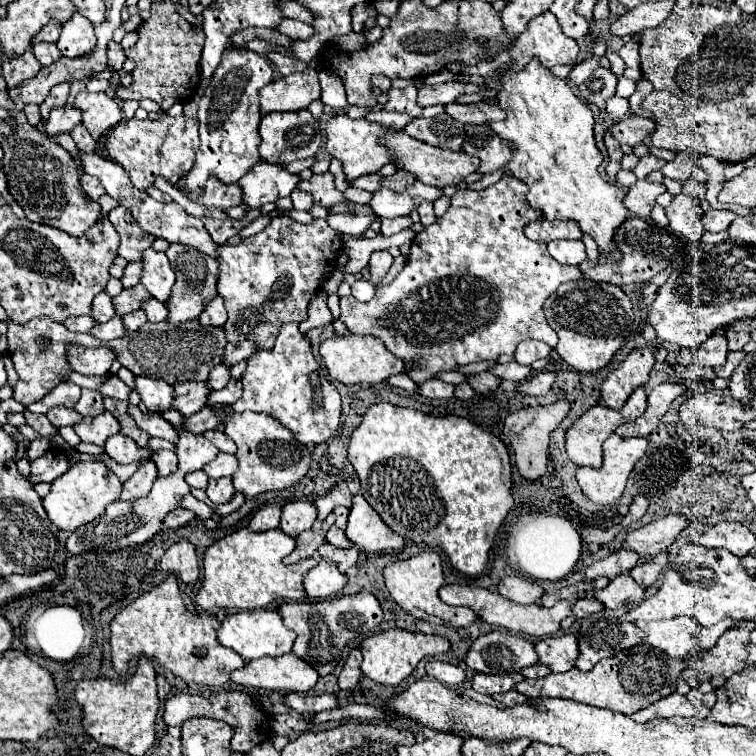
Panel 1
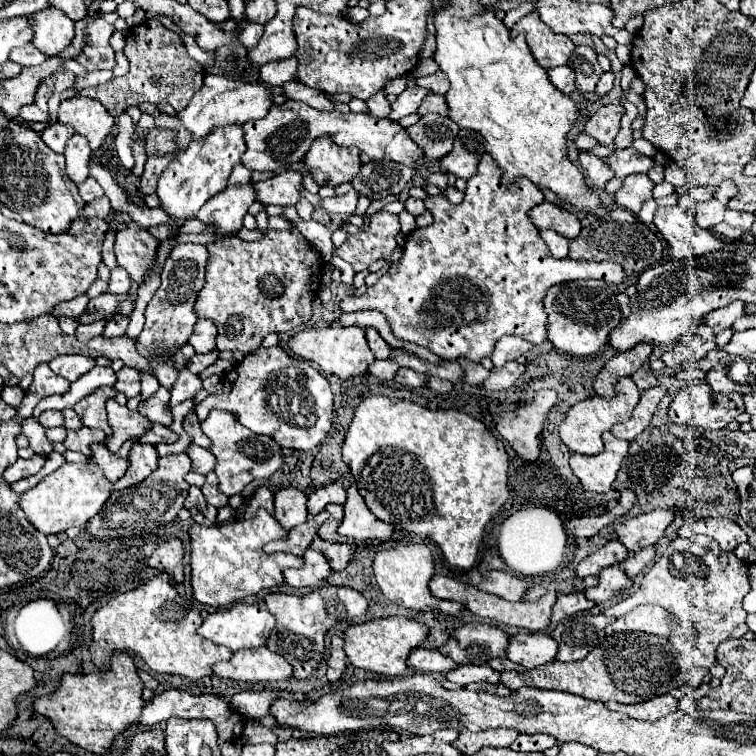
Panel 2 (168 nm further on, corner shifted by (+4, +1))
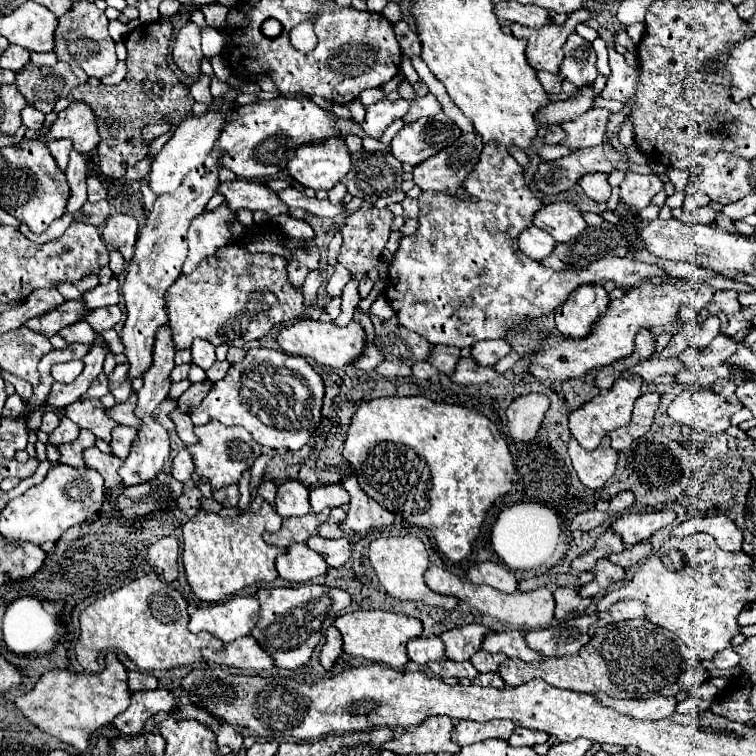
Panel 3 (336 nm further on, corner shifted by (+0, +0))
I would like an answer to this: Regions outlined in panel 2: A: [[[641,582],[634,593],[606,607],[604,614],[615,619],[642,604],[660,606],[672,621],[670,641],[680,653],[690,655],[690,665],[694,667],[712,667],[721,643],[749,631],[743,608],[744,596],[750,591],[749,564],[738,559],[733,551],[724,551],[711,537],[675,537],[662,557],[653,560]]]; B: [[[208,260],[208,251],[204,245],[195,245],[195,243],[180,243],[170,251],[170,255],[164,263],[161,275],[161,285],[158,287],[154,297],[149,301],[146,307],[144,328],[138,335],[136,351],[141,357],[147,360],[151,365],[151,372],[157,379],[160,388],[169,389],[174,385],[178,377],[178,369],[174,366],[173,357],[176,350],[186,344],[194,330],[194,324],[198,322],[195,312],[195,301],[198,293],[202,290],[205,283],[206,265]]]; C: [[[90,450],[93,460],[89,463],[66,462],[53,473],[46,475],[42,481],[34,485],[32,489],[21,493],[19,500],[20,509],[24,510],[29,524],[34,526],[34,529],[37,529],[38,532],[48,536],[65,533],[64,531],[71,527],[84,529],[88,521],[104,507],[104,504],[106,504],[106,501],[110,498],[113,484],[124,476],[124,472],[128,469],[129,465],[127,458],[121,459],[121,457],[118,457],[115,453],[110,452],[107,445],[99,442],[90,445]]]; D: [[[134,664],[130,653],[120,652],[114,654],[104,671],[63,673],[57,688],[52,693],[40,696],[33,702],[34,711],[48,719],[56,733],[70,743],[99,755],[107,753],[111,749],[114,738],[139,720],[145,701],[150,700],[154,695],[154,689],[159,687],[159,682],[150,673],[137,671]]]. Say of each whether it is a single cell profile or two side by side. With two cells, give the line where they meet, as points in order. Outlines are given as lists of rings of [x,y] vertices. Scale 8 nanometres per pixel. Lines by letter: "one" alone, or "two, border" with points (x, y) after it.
A: one
B: one
C: two, border (93, 460), (102, 472), (112, 484)
D: two, border (137, 671), (138, 678), (142, 684), (141, 697), (144, 701)

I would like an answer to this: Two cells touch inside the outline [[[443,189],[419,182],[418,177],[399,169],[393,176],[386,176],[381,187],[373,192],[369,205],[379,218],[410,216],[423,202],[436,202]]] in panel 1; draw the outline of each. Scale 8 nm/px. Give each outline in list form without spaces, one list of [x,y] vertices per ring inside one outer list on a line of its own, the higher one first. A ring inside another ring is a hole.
[[[399,169],[393,176],[384,177],[381,181],[381,187],[398,194],[415,185],[416,181],[418,181],[417,176],[414,176],[414,174],[411,174],[406,170]]]
[[[419,181],[398,194],[379,187],[377,191],[373,192],[373,198],[369,205],[379,218],[393,219],[399,216],[410,216],[410,212],[418,210],[423,202],[434,203],[440,199],[444,194],[442,191],[443,189],[438,186],[431,186]]]

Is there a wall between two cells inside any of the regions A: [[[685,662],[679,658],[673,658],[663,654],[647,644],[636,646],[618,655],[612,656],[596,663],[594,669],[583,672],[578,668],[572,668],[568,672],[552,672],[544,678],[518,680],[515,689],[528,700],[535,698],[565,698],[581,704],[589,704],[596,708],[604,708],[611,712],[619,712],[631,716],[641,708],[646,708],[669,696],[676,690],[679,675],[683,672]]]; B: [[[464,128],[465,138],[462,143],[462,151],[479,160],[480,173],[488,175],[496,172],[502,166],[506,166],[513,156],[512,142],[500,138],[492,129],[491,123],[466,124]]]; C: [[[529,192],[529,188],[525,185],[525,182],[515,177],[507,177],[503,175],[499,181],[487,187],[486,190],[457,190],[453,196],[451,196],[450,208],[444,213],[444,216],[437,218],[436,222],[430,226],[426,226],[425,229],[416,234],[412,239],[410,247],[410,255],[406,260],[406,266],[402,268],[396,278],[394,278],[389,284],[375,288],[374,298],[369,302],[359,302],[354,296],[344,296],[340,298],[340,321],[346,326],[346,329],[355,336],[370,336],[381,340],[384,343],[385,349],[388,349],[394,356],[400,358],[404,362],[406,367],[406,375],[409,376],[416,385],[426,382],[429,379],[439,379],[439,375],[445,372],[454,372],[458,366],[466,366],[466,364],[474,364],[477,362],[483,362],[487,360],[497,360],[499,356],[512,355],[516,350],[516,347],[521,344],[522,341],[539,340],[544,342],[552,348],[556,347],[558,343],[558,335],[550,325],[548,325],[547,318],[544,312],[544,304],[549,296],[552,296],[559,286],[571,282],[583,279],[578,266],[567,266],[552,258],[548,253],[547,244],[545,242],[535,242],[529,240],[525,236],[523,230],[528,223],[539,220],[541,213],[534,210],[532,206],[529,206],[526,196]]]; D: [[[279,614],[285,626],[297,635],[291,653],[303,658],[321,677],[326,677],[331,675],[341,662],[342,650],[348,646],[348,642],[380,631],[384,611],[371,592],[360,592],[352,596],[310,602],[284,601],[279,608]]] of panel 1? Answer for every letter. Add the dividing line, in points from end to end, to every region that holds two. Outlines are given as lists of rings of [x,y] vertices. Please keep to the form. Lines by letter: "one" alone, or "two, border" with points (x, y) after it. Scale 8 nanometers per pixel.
A: one
B: one
C: one
D: one

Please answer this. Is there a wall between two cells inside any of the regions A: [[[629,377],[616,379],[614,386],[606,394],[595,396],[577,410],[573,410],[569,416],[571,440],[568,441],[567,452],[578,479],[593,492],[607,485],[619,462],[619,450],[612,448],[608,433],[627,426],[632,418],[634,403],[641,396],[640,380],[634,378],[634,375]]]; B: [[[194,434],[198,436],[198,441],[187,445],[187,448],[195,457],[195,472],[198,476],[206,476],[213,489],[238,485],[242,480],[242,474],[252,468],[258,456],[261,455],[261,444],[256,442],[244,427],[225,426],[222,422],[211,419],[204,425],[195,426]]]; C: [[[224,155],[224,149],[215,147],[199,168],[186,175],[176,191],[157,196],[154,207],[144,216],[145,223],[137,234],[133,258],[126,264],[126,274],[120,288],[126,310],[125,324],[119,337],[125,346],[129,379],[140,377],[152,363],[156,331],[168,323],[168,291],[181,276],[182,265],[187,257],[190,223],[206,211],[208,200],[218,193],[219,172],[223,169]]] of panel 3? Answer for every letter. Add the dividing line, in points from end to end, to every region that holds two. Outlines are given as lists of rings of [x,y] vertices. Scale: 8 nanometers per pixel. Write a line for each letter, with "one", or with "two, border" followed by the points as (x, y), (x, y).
A: two, border (607, 433), (599, 444), (591, 450), (586, 449), (571, 437)
B: one
C: one

